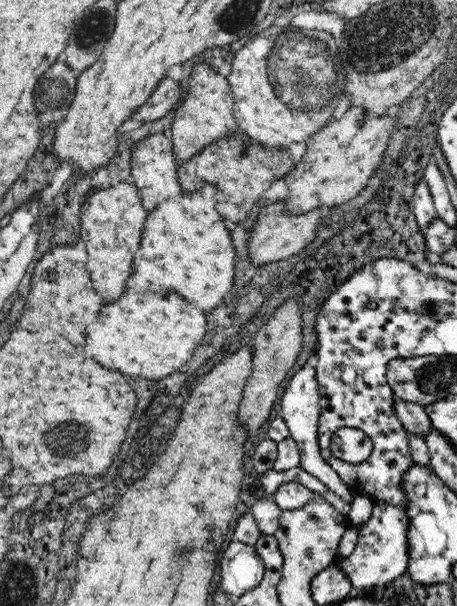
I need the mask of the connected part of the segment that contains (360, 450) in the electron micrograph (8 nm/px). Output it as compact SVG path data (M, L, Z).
M342 427L332 434L330 450L341 462L355 465L371 461L373 442L363 430Z

